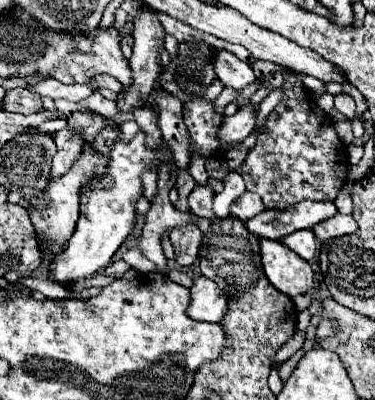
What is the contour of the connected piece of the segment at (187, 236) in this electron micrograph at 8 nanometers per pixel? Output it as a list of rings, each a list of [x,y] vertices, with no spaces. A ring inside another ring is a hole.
[[[192,225],[190,229],[178,229],[178,233],[174,233],[174,237],[170,237],[174,251],[176,251],[176,263],[192,265],[198,259],[202,235],[204,233],[196,225]]]

